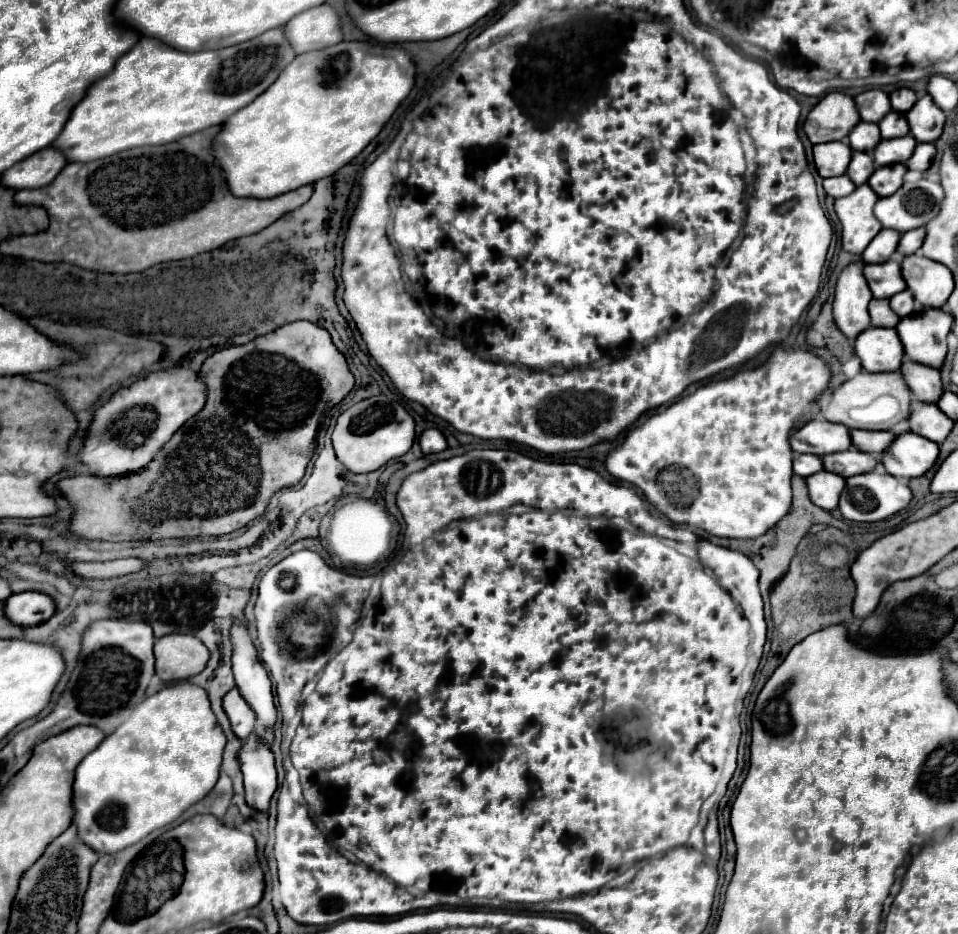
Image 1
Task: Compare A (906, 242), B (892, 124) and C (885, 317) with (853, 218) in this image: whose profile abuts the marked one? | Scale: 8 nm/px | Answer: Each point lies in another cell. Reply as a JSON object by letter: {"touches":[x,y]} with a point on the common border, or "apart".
{"A":"apart","B":"apart","C":"apart"}

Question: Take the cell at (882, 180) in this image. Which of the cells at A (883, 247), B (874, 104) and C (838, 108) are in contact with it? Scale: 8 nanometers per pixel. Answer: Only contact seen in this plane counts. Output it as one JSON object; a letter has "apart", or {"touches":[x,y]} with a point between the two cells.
{"A":"apart","B":"apart","C":"apart"}

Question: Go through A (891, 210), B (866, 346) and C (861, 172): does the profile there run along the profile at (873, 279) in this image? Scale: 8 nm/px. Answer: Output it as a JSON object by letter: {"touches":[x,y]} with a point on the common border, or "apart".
{"A":"apart","B":"apart","C":"apart"}

